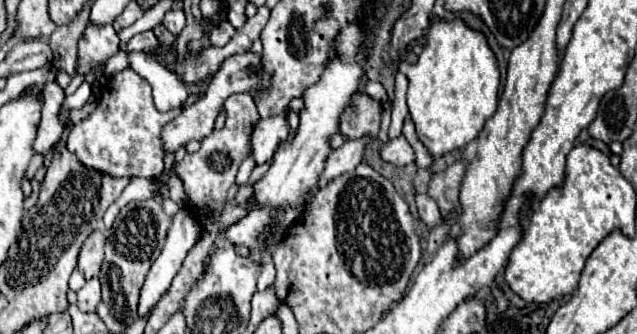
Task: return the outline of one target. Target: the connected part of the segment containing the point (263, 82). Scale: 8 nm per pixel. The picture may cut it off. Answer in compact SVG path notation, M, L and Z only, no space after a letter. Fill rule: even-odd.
M246 51L246 53L240 53L240 55L228 57L220 65L220 69L214 75L214 79L210 81L210 85L206 89L206 95L202 95L202 99L196 101L194 105L184 107L182 109L182 115L178 119L174 119L174 123L168 123L164 127L162 139L166 143L166 151L176 151L180 145L186 145L192 139L198 139L200 141L206 135L210 135L212 129L214 129L214 121L216 121L218 113L224 111L224 101L230 95L234 95L234 93L248 93L248 95L252 95L256 99L256 93L258 91L270 91L270 87L272 87L272 75L266 73L262 55L252 53L252 51Z

